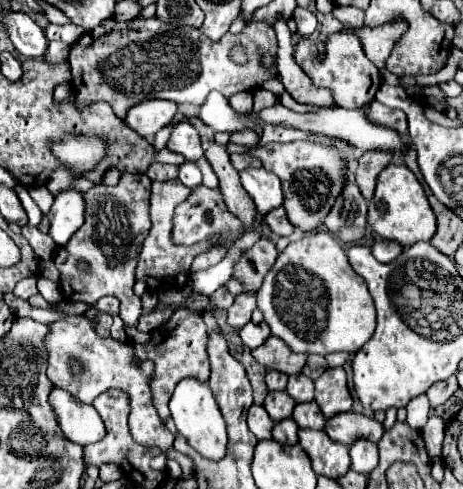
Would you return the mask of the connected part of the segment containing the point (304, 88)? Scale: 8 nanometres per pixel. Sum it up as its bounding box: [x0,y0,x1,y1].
[274,20,335,107]

